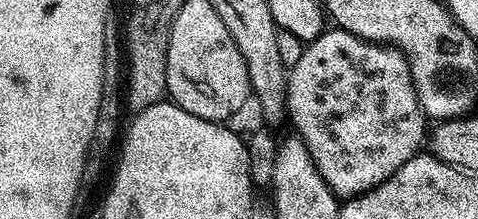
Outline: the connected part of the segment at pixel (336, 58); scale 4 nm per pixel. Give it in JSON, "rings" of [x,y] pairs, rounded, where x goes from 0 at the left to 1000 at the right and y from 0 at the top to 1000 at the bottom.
{"rings":[[[705,123],[684,128],[634,224],[640,228],[617,279],[611,279],[603,315],[598,361],[598,525],[605,566],[615,566],[613,603],[632,644],[636,671],[644,680],[644,708],[653,717],[653,744],[661,744],[678,836],[686,836],[686,854],[701,900],[730,909],[747,900],[751,881],[766,881],[772,863],[782,863],[795,836],[803,836],[803,817],[820,808],[828,781],[837,781],[837,763],[845,763],[845,744],[854,744],[854,726],[877,712],[879,685],[885,676],[895,621],[895,539],[885,516],[874,466],[874,438],[858,356],[858,311],[849,288],[849,260],[833,224],[812,205],[795,205],[780,187],[764,187],[759,169],[747,169]]]}

